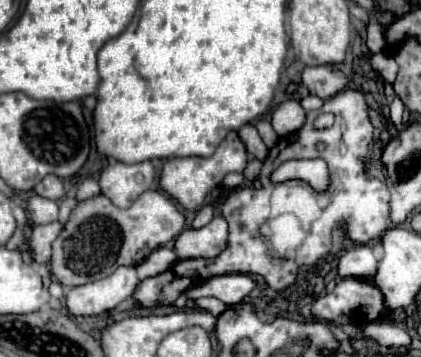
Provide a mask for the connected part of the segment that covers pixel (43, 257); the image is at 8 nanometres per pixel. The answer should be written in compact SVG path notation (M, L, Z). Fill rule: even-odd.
M52 222L52 224L44 224L44 226L34 226L34 234L32 234L32 256L38 264L46 264L50 260L50 244L52 240L60 234L62 224L60 222Z

